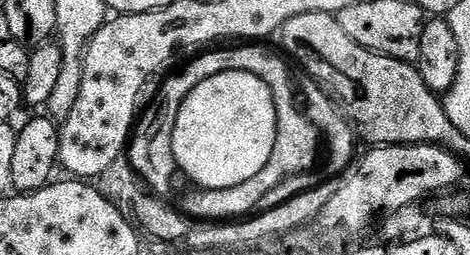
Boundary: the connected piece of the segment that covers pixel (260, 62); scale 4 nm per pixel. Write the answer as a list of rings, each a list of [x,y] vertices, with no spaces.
[[[233,43],[230,45],[233,45],[230,49],[206,48],[204,51],[198,52],[201,53],[198,57],[184,62],[180,68],[185,72],[185,85],[189,85],[190,91],[195,91],[195,87],[199,87],[199,83],[203,83],[215,75],[223,75],[228,69],[247,71],[251,75],[255,75],[255,79],[263,79],[263,83],[267,83],[267,87],[271,91],[277,116],[277,130],[275,131],[277,146],[275,151],[271,151],[271,159],[267,159],[267,167],[250,172],[246,176],[249,177],[246,181],[241,179],[236,182],[241,193],[241,198],[239,198],[241,209],[246,209],[252,214],[261,205],[263,195],[267,195],[267,191],[274,189],[286,177],[294,176],[310,168],[309,160],[312,159],[317,145],[319,149],[319,133],[311,124],[307,113],[297,106],[297,93],[293,90],[293,73],[289,70],[290,62],[280,52],[277,54],[275,50],[268,49],[265,46],[268,44],[265,43]]]

